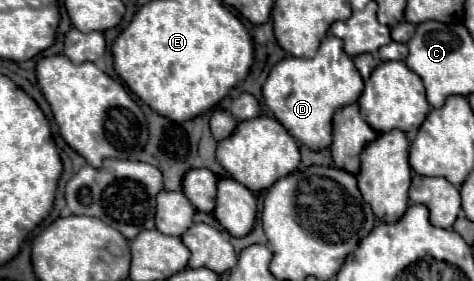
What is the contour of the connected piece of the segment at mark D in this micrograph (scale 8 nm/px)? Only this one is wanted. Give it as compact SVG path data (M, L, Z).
M327 35L313 59L285 57L271 69L263 85L263 101L295 141L311 151L325 151L331 147L331 123L335 111L357 103L361 91L363 79L355 69L353 59L345 55L341 39Z

